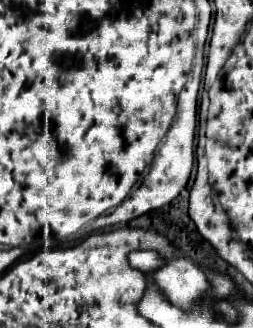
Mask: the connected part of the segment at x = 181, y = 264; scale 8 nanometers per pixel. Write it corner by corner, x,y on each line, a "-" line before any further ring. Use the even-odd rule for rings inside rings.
178,258
162,266
152,282
166,292
172,304
188,310
192,308
194,300
204,296
208,292
208,280
196,262
190,262
188,258

